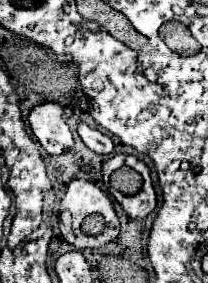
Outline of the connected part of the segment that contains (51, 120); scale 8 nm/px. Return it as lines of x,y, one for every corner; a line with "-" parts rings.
44,103
30,111
30,127
48,155
60,155
74,147
72,131
64,121
64,109
58,103

